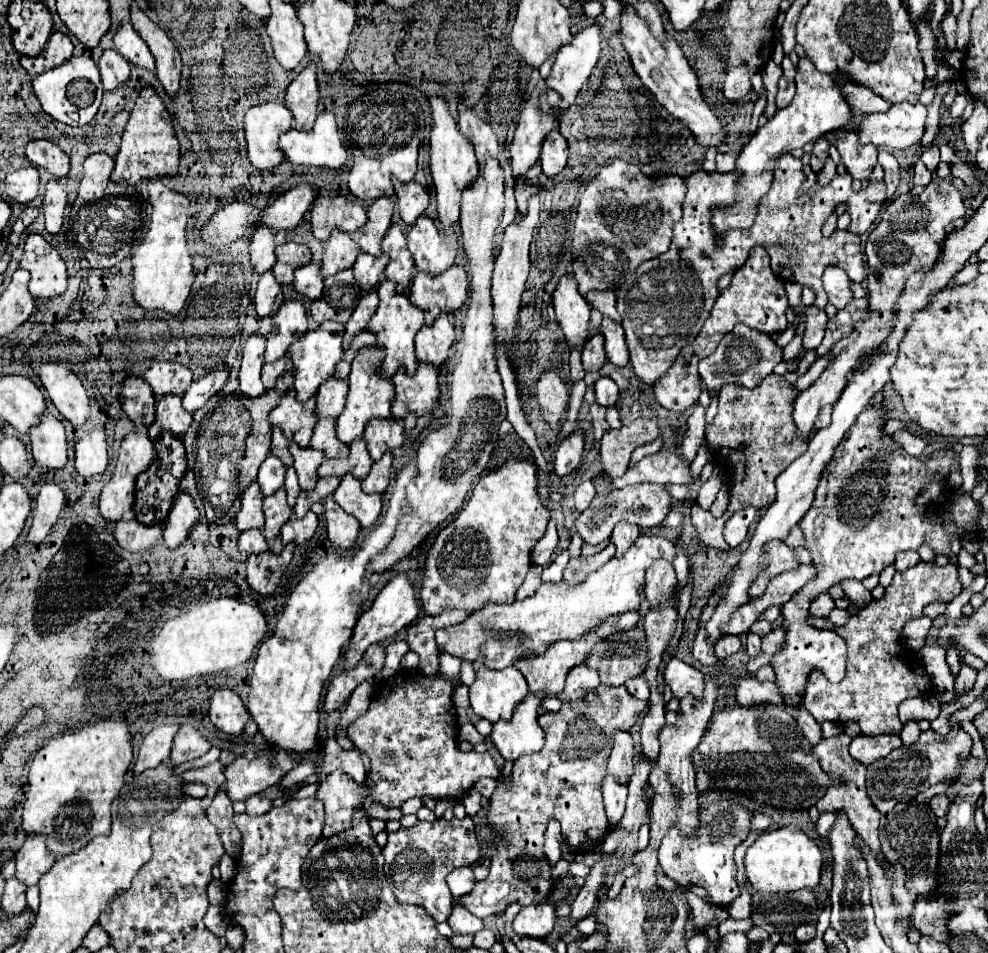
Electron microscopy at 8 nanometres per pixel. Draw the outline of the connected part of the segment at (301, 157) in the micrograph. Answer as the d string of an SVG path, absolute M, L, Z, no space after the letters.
M323 109L311 131L289 129L281 135L279 147L283 149L287 161L295 165L315 165L315 167L343 167L347 151L339 139L337 121L331 109Z

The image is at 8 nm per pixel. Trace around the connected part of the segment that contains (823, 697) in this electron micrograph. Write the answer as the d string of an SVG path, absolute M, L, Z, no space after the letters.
M919 561L915 567L907 569L907 571L897 571L891 585L887 587L883 599L873 599L869 605L865 605L863 609L859 609L859 613L851 615L849 621L843 627L833 627L829 625L827 619L823 617L807 617L807 623L817 627L817 629L833 629L837 635L841 635L847 643L849 649L849 659L847 659L847 673L843 677L843 681L839 683L831 683L827 677L823 677L819 671L811 671L807 685L805 685L805 693L801 697L803 707L817 719L817 723L823 721L833 721L833 723L857 723L861 727L863 735L899 735L903 723L897 717L897 707L901 701L911 699L911 697L925 697L931 695L933 683L931 677L927 675L927 671L923 669L923 665L919 663L917 655L911 653L909 649L905 649L901 635L903 635L903 627L907 621L911 619L919 619L923 617L923 609L935 601L951 601L961 593L961 581L957 577L957 565L947 563L945 567L937 567L935 563L925 563Z

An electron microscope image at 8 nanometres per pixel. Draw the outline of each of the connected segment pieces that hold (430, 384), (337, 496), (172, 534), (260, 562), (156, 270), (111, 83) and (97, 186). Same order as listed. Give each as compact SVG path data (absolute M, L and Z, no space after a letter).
M417 363L415 375L407 375L403 367L397 369L393 375L395 383L395 399L391 405L393 415L403 415L407 407L417 415L431 413L437 405L439 391L437 391L437 367L431 363Z
M351 473L341 477L341 485L333 493L333 499L351 513L363 529L369 529L381 515L381 495L361 491L361 481Z
M179 493L173 501L169 517L163 521L163 537L169 549L175 549L183 543L191 531L191 527L199 521L199 511L187 493Z
M289 543L287 557L275 555L271 551L265 551L259 555L249 555L249 559L247 559L247 583L251 585L251 589L257 591L259 595L271 595L277 589L283 573L289 567L289 561L293 557L293 549L295 549L295 545Z
M149 179L149 203L153 205L147 235L133 253L133 297L145 309L163 309L177 315L189 299L195 281L193 259L187 245L187 221L191 199L183 193L167 189L161 179Z
M113 49L103 51L97 67L101 71L101 81L105 89L115 89L129 79L129 61Z
M105 151L93 153L83 163L83 179L79 185L79 193L75 203L97 201L105 195L105 187L109 183L109 175L113 171L113 157Z

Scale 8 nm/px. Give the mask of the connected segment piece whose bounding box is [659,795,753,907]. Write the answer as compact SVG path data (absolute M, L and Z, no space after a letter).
M723 795L717 797L703 797L699 805L699 829L695 837L683 837L677 825L669 827L667 835L659 847L659 863L667 877L675 879L681 885L699 883L711 895L715 905L729 905L741 893L741 885L737 883L737 869L733 863L735 849L747 839L751 831L751 811L733 799L725 799Z

